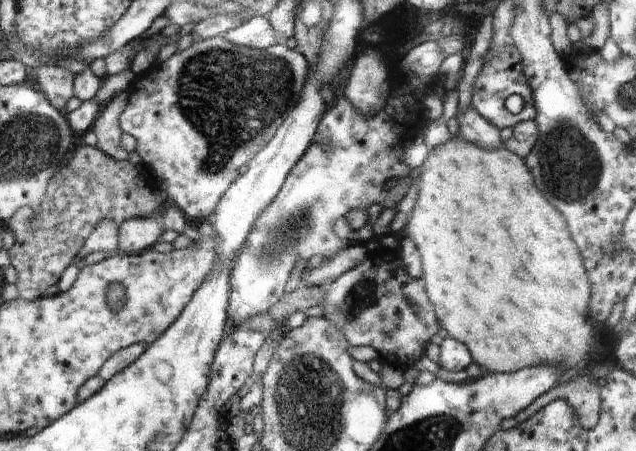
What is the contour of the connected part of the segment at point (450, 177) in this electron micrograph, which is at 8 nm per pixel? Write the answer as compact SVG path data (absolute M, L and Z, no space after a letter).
M453 136L452 141L430 151L422 163L417 179L417 194L419 194L416 196L417 204L411 210L411 214L407 217L407 224L404 226L405 234L407 234L405 238L413 241L421 254L422 279L425 281L426 293L433 303L438 323L447 330L449 337L467 346L473 360L484 372L514 373L525 367L539 365L557 367L564 363L565 369L581 367L582 373L590 373L587 368L593 368L597 363L604 363L597 361L602 354L605 354L605 346L597 338L590 315L592 284L584 267L579 247L576 246L561 213L557 212L553 205L539 194L539 190L535 192L535 182L533 182L531 172L525 166L524 159L508 151L504 146L488 151Z

